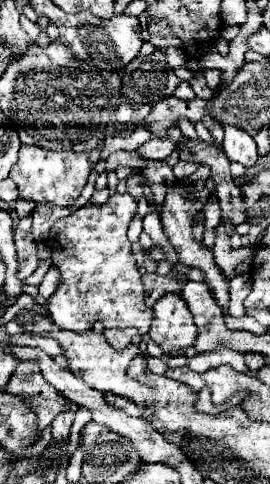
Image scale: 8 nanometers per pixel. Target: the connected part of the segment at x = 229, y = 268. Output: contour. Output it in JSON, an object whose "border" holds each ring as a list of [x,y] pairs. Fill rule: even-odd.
{"border":[[[223,224],[217,226],[213,256],[215,256],[215,262],[219,264],[219,268],[223,268],[223,272],[227,272],[227,276],[233,278],[235,268],[239,264],[253,259],[253,247],[248,245],[239,249],[231,249],[229,246],[229,230],[231,230],[231,226],[223,226]]]}

